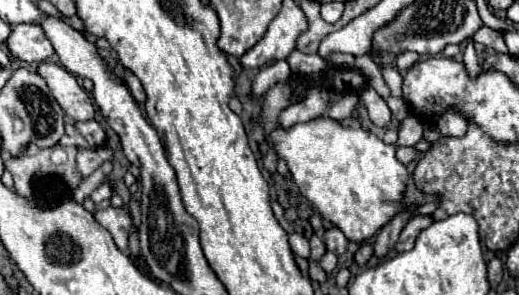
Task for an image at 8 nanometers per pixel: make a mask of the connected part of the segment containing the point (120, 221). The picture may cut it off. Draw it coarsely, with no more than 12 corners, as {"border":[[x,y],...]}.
{"border":[[108,206],[94,214],[112,234],[116,246],[128,252],[128,210]]}

